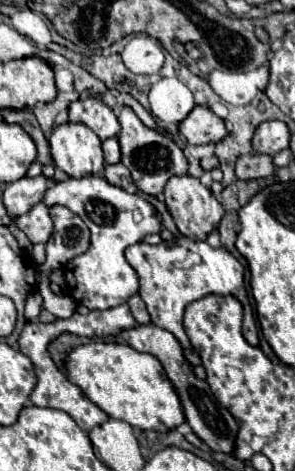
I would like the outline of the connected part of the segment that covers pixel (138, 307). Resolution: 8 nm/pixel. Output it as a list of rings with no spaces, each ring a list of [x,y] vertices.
[[[133,295],[133,297],[127,301],[127,305],[131,307],[131,313],[133,313],[133,317],[135,317],[137,323],[147,325],[147,323],[151,321],[151,319],[149,319],[149,313],[147,313],[147,309],[145,309],[145,303],[143,303],[143,299],[141,299],[139,295]]]

